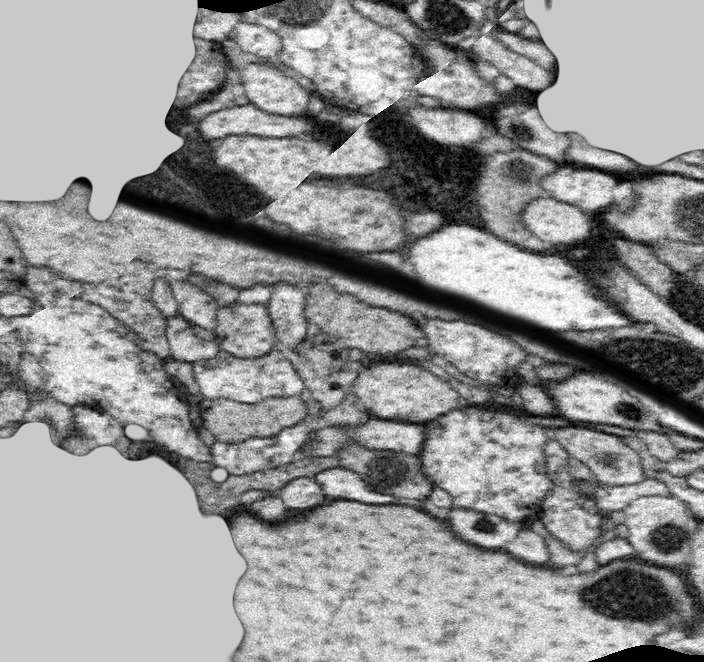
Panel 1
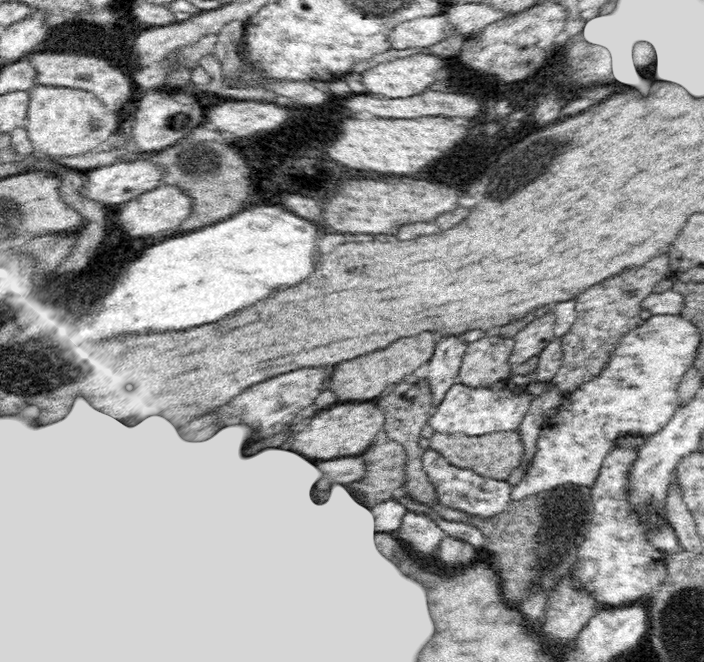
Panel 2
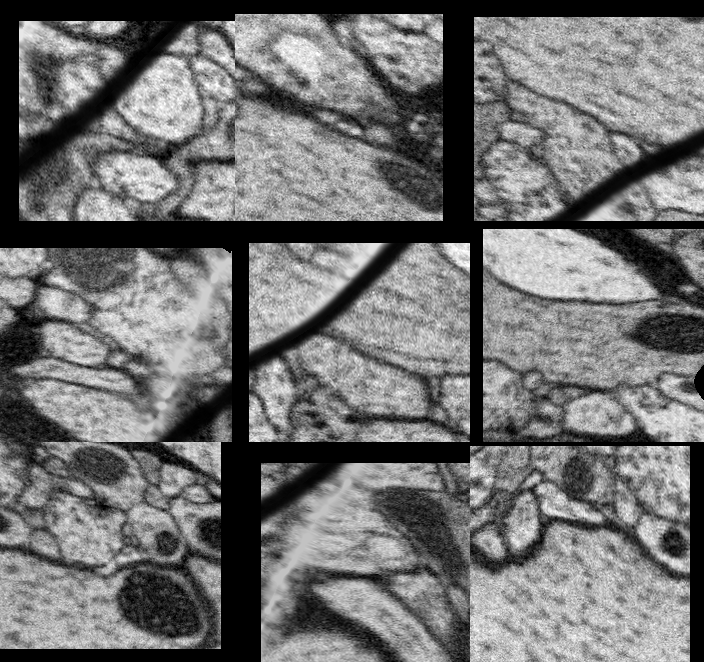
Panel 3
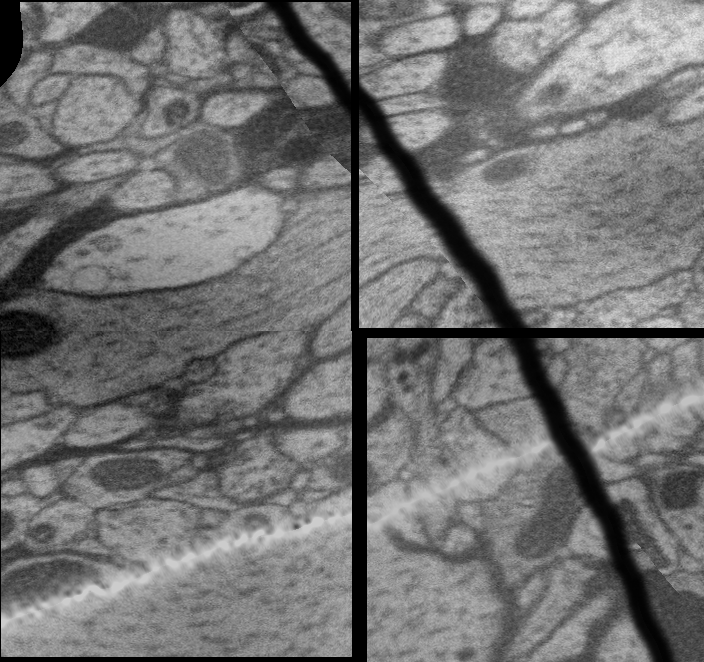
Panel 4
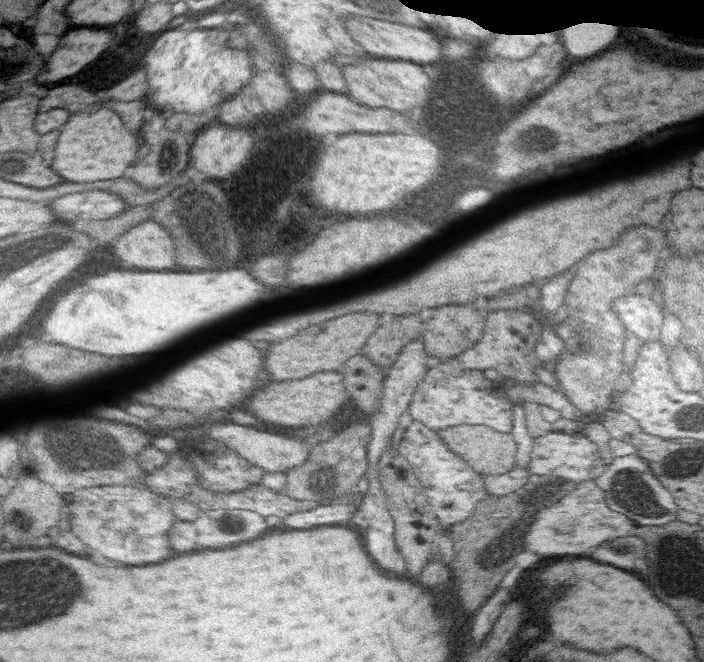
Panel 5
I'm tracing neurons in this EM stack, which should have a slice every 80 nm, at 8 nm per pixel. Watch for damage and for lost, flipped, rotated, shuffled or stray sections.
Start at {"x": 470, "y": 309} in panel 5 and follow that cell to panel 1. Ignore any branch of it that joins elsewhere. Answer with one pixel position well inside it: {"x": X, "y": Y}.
{"x": 246, "y": 332}

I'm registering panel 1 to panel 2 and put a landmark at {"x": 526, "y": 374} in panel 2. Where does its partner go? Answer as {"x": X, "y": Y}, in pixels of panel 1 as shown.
{"x": 201, "y": 343}

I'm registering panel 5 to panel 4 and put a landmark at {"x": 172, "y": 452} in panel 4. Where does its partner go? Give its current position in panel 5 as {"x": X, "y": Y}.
{"x": 129, "y": 429}

